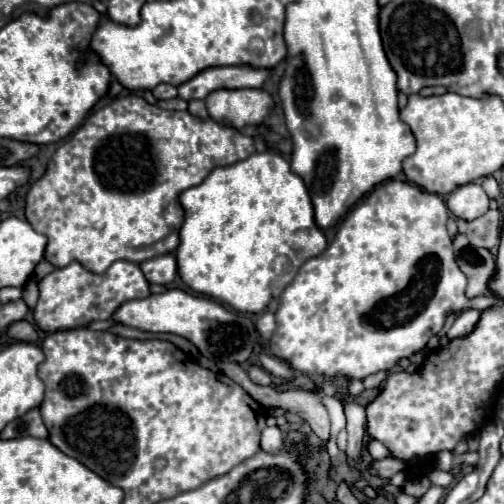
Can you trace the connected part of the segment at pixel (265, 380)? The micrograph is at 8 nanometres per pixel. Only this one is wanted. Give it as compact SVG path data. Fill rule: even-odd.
M252 366L252 368L248 370L248 376L250 376L250 380L252 380L254 384L260 384L260 386L270 386L270 384L272 384L270 372L264 370L262 366Z

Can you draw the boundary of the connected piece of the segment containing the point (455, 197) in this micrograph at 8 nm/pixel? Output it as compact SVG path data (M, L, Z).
M470 182L470 184L464 184L464 186L456 188L456 190L448 196L446 204L448 204L450 212L452 212L456 218L474 220L474 218L480 218L480 216L488 210L490 198L486 196L486 192L482 190L480 184Z

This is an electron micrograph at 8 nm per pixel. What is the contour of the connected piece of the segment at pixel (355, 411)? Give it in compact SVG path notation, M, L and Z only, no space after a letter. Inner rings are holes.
M344 402L344 412L346 412L346 430L348 430L348 446L346 454L348 458L360 462L362 450L364 450L364 434L366 434L366 410L358 402Z

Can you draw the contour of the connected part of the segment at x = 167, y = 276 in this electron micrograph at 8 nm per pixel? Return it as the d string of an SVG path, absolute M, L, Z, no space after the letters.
M174 254L150 258L150 260L142 262L140 268L142 268L142 272L150 284L170 284L176 276L176 270L178 270Z

